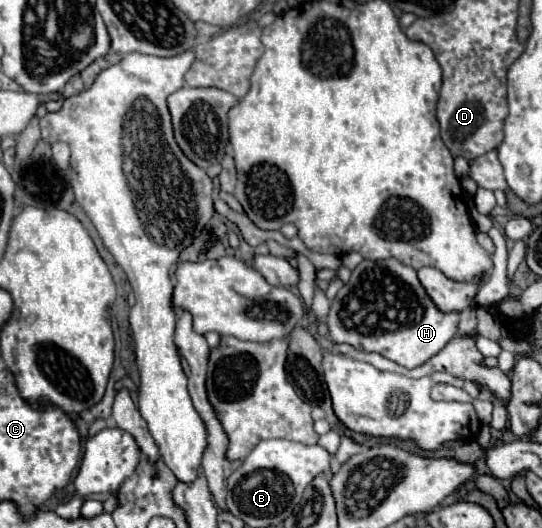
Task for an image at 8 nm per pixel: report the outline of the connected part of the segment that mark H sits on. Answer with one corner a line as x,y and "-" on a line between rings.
365,259
333,299
327,325
333,343
347,343
359,351
379,353
385,359
413,369
437,355
455,337
459,315
441,315
441,311
433,307
415,269
397,263
397,259

